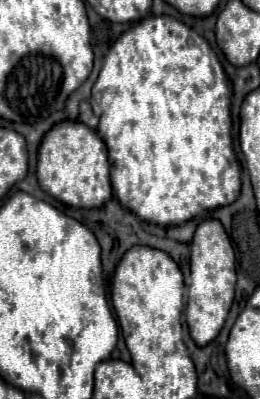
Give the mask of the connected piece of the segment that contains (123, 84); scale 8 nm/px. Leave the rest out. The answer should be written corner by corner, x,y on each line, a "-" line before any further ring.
146,16
144,20
136,22
130,30
126,30
110,48
110,52
104,58
104,66
100,70
100,76
92,88
92,98
90,98
94,114
100,118
98,124
98,134
104,140
108,148
108,160
110,160
110,178
112,178
112,188
120,204
124,208
132,210
138,218
146,222
154,222
160,226
176,226
184,224
204,210
220,208
226,204
232,204
238,194
240,194
240,164
232,148
232,120
230,120
230,84
228,78
222,70
222,64
216,56
216,52
210,48
210,44
196,34
192,28
188,28
184,22
172,18
172,16

